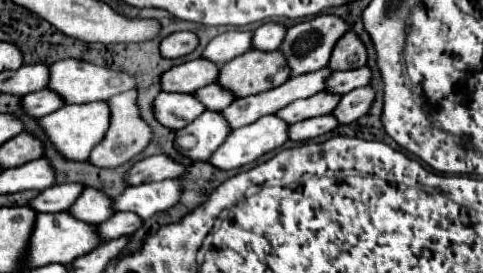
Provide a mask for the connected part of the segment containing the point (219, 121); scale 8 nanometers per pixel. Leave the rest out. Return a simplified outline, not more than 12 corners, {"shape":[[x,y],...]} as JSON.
{"shape":[[205,111],[177,131],[197,137],[185,153],[191,161],[209,159],[229,137],[223,113]]}

